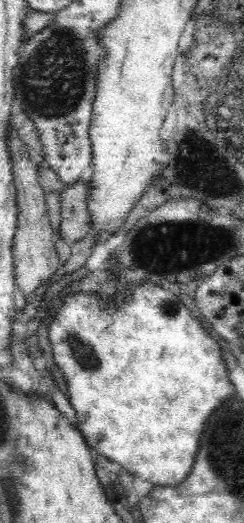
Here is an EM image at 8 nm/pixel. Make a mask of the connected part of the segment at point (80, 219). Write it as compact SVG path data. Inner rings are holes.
M79 181L68 185L61 192L61 222L56 238L66 243L78 242L89 231L89 212L86 200L90 195L90 185Z

